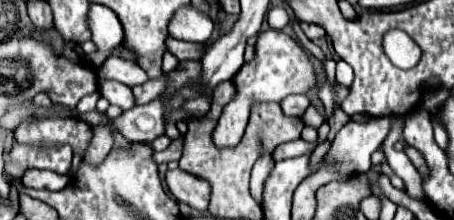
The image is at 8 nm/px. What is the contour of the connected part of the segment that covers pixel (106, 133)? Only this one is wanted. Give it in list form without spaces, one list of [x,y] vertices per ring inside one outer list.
[[[97,126],[93,130],[93,140],[91,140],[91,146],[85,154],[85,160],[89,164],[99,164],[107,154],[109,150],[113,148],[113,134],[107,126]]]

